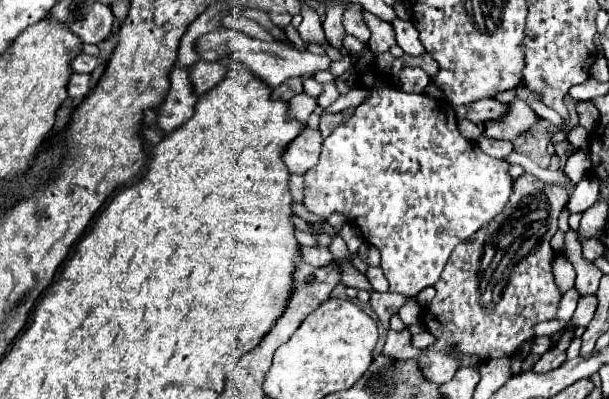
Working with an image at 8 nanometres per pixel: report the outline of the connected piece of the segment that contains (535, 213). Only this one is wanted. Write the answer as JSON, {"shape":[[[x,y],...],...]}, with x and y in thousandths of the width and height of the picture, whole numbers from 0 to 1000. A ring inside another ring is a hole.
{"shape":[[[859,434],[849,449],[849,469],[842,479],[842,499],[836,499],[836,519],[829,519],[829,534],[816,539],[810,559],[796,564],[777,599],[757,609],[747,619],[744,639],[737,644],[724,699],[711,714],[718,739],[701,774],[704,797],[693,792],[691,807],[698,815],[698,830],[711,835],[718,845],[718,860],[711,870],[701,870],[701,890],[688,895],[688,915],[695,925],[695,940],[711,960],[734,960],[750,925],[747,890],[770,885],[783,890],[790,900],[813,900],[813,895],[836,895],[852,875],[852,865],[862,850],[875,845],[875,820],[888,805],[911,799],[911,779],[918,764],[918,729],[908,704],[901,639],[905,629],[905,594],[915,579],[915,544],[924,524],[924,514],[934,499],[934,479],[918,464],[898,464],[898,459],[872,459],[872,439]]]}

